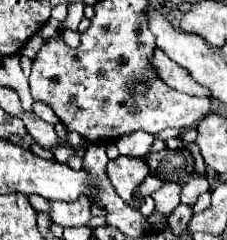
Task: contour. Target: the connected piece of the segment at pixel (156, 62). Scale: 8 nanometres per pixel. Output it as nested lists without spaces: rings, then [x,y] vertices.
[[[156,49],[156,51],[154,51],[150,63],[152,63],[154,73],[158,73],[158,77],[160,77],[166,85],[170,85],[172,89],[178,89],[178,91],[188,93],[188,95],[198,95],[198,97],[210,95],[210,91],[206,91],[204,87],[200,87],[200,85],[190,77],[190,73],[188,73],[184,67],[180,67],[180,65],[174,63],[174,61],[170,61],[170,57],[166,57],[166,53],[162,53],[162,49]]]

